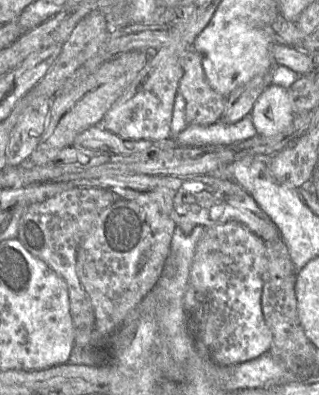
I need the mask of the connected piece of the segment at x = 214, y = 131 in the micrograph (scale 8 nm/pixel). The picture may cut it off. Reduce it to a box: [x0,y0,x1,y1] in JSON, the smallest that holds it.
[177,117,258,147]

